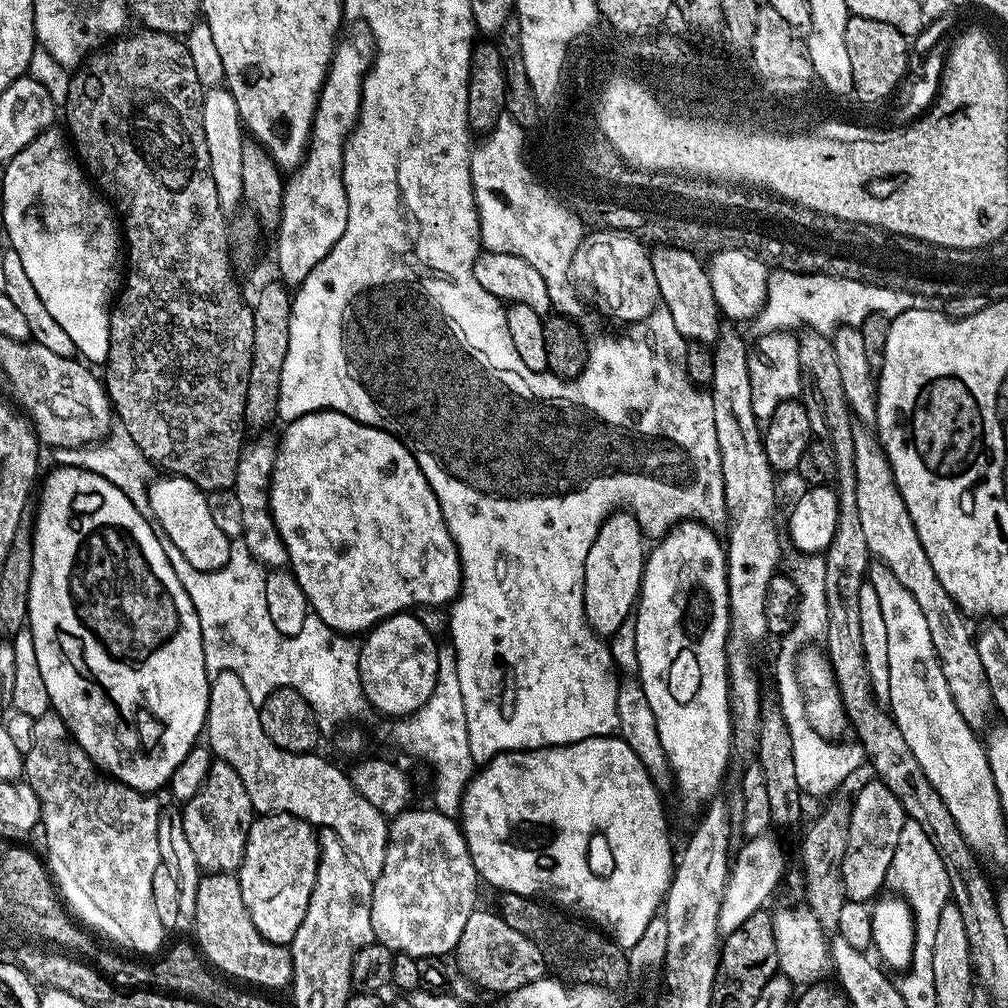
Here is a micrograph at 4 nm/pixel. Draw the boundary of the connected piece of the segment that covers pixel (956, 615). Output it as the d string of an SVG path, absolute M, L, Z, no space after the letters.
M860 431L853 435L854 474L858 515L868 551L892 571L894 578L898 578L898 582L914 596L914 602L918 602L918 607L926 618L926 626L930 626L930 642L934 642L936 657L942 666L942 674L946 674L946 686L950 686L954 706L958 706L958 714L962 714L964 721L973 730L980 730L987 722L988 715L993 715L994 705L990 686L986 682L986 670L982 670L982 661L978 658L973 633L968 633L969 621L956 607L950 594L946 594L942 582L938 582L934 566L930 566L926 550L922 550L918 530L914 530L914 522L896 489L892 480L892 468L889 467L877 439L871 431Z

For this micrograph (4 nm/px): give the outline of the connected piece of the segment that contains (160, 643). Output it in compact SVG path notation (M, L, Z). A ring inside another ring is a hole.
M56 468L48 477L43 477L38 488L40 505L34 508L32 529L32 549L34 550L34 570L30 578L30 602L28 603L27 627L32 630L34 654L38 654L38 667L46 682L46 694L50 694L51 711L62 718L68 733L75 738L78 746L94 761L101 772L109 775L120 784L130 786L139 792L159 793L159 788L169 787L174 770L182 766L186 754L197 747L199 738L208 722L208 686L210 673L204 665L202 650L202 630L198 614L182 586L166 550L160 545L161 537L153 521L145 513L137 510L126 498L126 494L112 483L107 475L91 472L88 468Z

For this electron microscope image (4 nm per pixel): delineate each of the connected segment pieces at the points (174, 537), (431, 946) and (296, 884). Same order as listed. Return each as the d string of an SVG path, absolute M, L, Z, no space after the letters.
M164 474L159 478L161 480L153 479L148 485L148 512L158 525L159 531L170 542L174 542L174 546L178 546L182 558L186 558L190 566L203 572L213 572L226 566L232 541L226 534L222 534L222 530L218 530L214 518L210 518L204 489L181 476Z
M431 807L415 808L391 817L386 846L388 860L382 862L382 874L378 874L378 878L372 881L370 922L374 926L375 943L388 947L394 954L415 958L444 958L442 956L447 952L448 955L455 953L468 913L477 911L478 877L459 823Z
M269 812L253 819L244 847L244 857L238 869L242 899L250 912L251 921L262 938L276 945L291 945L302 918L306 918L306 906L310 906L310 890L314 890L314 878L318 874L320 847L316 841L317 829L308 821L285 812Z

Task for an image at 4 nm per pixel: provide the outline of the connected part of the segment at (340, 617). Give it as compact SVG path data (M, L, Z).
M311 412L297 420L287 421L285 428L288 429L285 430L284 437L279 437L276 445L276 461L274 462L272 481L270 482L270 510L272 511L272 517L274 518L274 526L278 530L278 534L282 538L282 542L288 551L288 564L290 565L290 571L292 575L296 577L298 586L302 586L302 594L306 594L309 609L311 609L318 618L322 618L322 622L326 622L326 626L330 626L336 632L341 634L357 634L356 632L360 632L359 634L364 634L375 628L381 620L385 620L388 616L395 616L398 612L408 612L409 610L415 610L417 608L439 608L441 606L451 605L460 594L460 551L456 549L454 538L446 526L438 498L434 494L430 482L426 482L426 474L422 474L422 470L418 466L414 454L408 447L406 447L404 442L399 440L397 436L392 436L386 430L375 428L369 424L363 424L341 412Z

